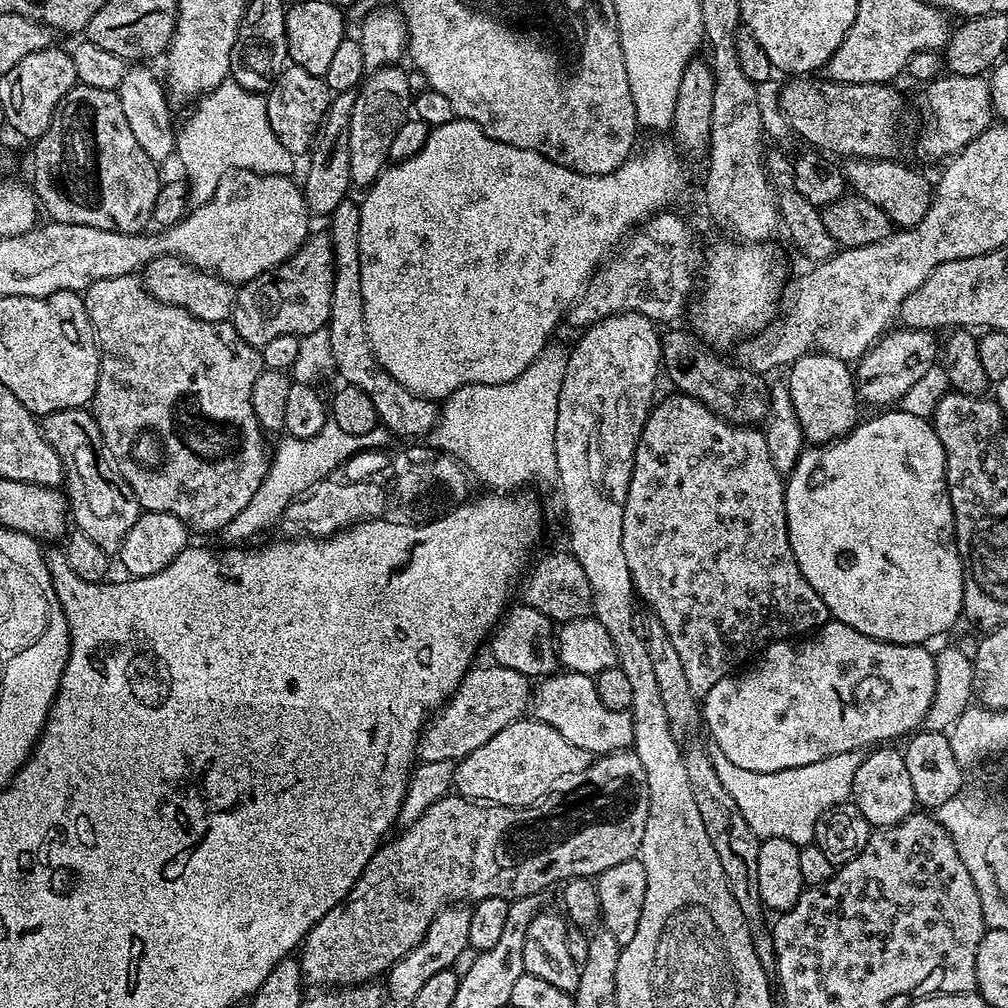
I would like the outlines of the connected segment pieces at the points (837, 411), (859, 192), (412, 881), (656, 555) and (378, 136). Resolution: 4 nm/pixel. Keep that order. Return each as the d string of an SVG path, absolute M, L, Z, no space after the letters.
M807 352L799 356L787 372L790 402L794 402L794 414L798 414L805 441L813 445L827 444L848 435L856 427L858 393L853 369L845 361L834 358L829 352Z
M852 158L843 165L842 171L847 187L853 193L866 202L874 202L888 215L893 225L904 230L911 230L916 223L922 219L932 200L933 185L920 172L899 164L899 159L885 158L882 160L866 160L863 158Z
M621 750L619 752L608 752L604 756L596 756L592 761L592 765L585 770L582 779L577 784L580 785L569 796L553 795L539 804L526 808L507 808L501 804L466 800L459 794L447 794L441 797L440 800L430 805L417 820L409 823L404 828L406 829L405 832L398 833L392 841L389 839L387 842L381 843L372 856L372 861L366 866L366 870L362 870L358 882L354 882L350 894L346 894L346 898L342 902L338 902L338 906L334 906L334 910L330 910L325 914L308 931L308 937L298 949L301 977L307 983L309 980L312 986L323 984L328 986L351 986L375 981L377 978L383 977L388 969L393 968L402 957L410 954L410 950L414 950L418 946L418 942L422 942L430 922L434 922L434 918L443 908L456 902L452 900L475 902L486 898L502 898L511 902L523 896L534 896L543 893L545 891L543 888L548 888L551 884L556 883L559 885L561 882L567 882L577 876L599 877L600 873L610 870L610 866L618 866L618 862L633 859L640 851L642 830L646 830L646 814L648 813L646 770L642 766L642 762L638 762L635 751Z
M671 395L661 404L659 401L649 412L646 426L638 438L632 477L622 514L622 551L626 553L626 566L630 566L630 578L635 595L639 599L641 596L649 604L647 607L654 619L662 622L662 626L666 626L666 634L670 634L674 650L678 650L682 670L686 670L686 682L692 693L697 698L702 698L722 678L733 675L741 667L739 664L743 660L751 661L776 640L800 638L805 634L811 634L828 623L830 617L826 602L822 602L822 598L814 594L814 586L810 586L810 582L802 578L802 570L798 570L798 562L790 550L784 501L785 481L782 479L782 473L774 466L774 462L770 462L770 450L766 450L763 431L756 426L731 424L718 414L714 414L701 400L696 400L692 396Z
M385 66L367 73L356 92L354 110L350 114L350 178L360 190L367 189L380 177L389 163L388 151L394 134L409 119L414 87L400 66Z

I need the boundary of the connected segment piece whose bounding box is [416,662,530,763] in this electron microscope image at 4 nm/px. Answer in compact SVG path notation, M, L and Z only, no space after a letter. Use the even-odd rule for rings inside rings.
M495 662L489 665L489 668L476 666L468 671L456 691L429 715L416 744L416 754L421 761L428 763L448 759L459 762L478 750L482 742L490 742L498 730L506 730L506 726L529 711L529 677Z

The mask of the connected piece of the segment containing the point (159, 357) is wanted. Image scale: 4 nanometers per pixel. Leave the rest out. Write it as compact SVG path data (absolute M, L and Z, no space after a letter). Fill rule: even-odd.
M136 274L94 282L89 288L84 289L82 295L86 314L96 338L96 349L100 351L98 386L90 405L90 411L92 417L98 422L98 430L104 439L104 449L108 451L109 457L120 471L122 479L130 486L130 490L134 490L143 511L174 514L174 518L181 520L193 533L219 533L230 522L230 518L234 518L234 514L238 514L238 510L243 510L246 502L250 502L250 498L254 498L254 490L258 490L258 486L262 486L262 478L266 478L268 473L270 452L269 449L264 449L265 433L261 429L258 418L254 414L254 406L250 402L250 390L254 390L254 382L258 378L258 374L265 369L265 364L261 360L261 349L246 343L236 333L231 322L219 324L206 322L194 318L184 308L158 302L158 298L154 298L144 289L143 279ZM144 433L152 433L160 443L162 459L155 467L144 467L132 456L132 444Z

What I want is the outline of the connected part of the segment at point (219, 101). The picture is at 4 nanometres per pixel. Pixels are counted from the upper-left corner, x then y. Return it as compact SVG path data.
M225 82L199 97L195 104L196 109L189 114L184 129L179 129L176 137L176 152L190 185L193 205L205 204L214 196L229 170L258 172L261 176L284 175L284 147L274 130L270 130L266 99L261 93L248 92L242 86Z

